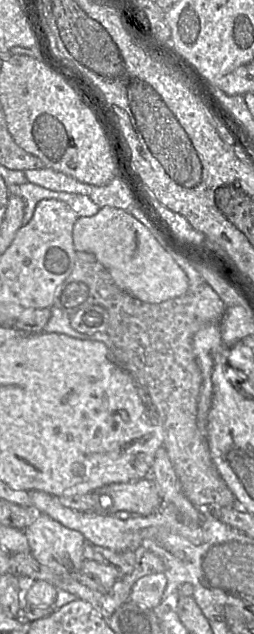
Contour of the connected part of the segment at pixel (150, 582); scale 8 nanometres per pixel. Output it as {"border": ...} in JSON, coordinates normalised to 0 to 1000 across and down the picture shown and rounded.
{"border":[[[646,904],[571,907],[524,921],[504,950],[606,961],[634,951],[654,924],[657,913]]]}

